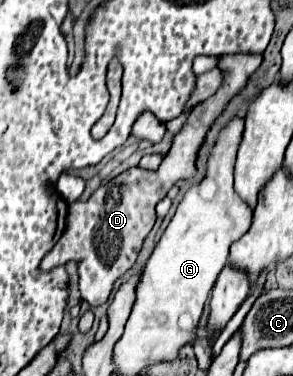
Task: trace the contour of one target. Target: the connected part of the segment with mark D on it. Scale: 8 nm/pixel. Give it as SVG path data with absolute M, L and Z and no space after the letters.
M231 54L223 56L223 64L227 68L225 84L205 102L197 104L193 108L193 114L189 116L183 130L173 138L171 150L167 152L165 160L157 170L145 170L145 168L129 168L97 188L87 202L73 202L67 216L67 230L59 238L59 242L47 252L45 260L41 260L41 270L53 270L55 266L65 264L67 260L77 262L79 272L79 292L81 298L87 300L91 306L101 306L109 300L109 294L115 286L115 282L135 264L141 244L145 236L151 232L155 224L155 206L157 202L167 196L169 188L179 182L193 178L197 172L197 156L203 146L203 140L213 126L213 122L221 116L225 106L231 102L233 96L237 96L249 76L259 68L263 56L261 54Z

